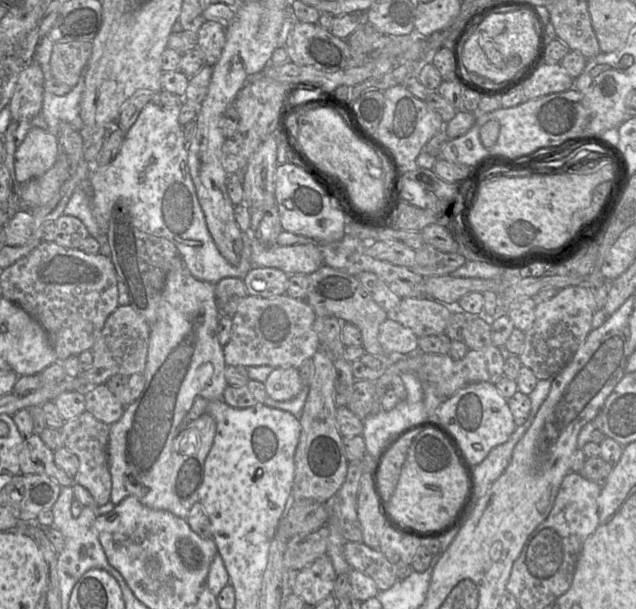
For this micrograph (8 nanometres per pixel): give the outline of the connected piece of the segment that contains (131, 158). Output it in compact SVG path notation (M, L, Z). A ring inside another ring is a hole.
M151 101L148 102L141 112L139 113L136 121L134 124L131 126L131 128L128 130L126 133L124 140L122 142L122 145L120 147L120 150L115 157L115 159L108 165L106 166L100 166L100 167L93 167L92 171L89 176L89 182L90 185L92 185L93 188L93 196L87 195L86 191L84 191L82 188L76 188L75 191L72 193L70 196L70 199L68 203L66 204L66 207L64 208L63 214L64 215L69 215L69 216L74 216L77 217L82 221L82 223L85 225L87 228L89 235L94 237L95 239L100 239L101 236L107 235L108 231L108 223L109 219L112 213L112 210L116 203L118 201L124 201L128 207L129 213L135 223L135 225L143 232L158 236L158 237L163 237L167 240L169 240L178 250L184 265L186 268L189 270L191 275L196 278L197 280L200 281L206 281L209 283L212 283L214 285L218 284L218 282L221 279L227 278L227 277L235 277L243 280L247 273L253 268L252 267L252 260L251 260L251 255L252 255L252 236L248 232L243 232L243 249L240 257L240 261L238 262L237 265L232 265L230 264L219 252L212 236L209 233L209 230L207 228L206 220L205 220L205 215L204 212L201 208L201 205L199 203L196 189L194 186L194 183L192 181L192 177L189 173L189 168L188 168L188 144L185 141L184 138L184 131L183 131L183 126L179 124L178 121L178 116L179 116L179 111L180 111L180 106L175 106L175 107L160 107Z

